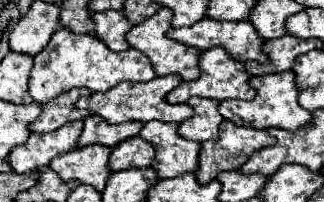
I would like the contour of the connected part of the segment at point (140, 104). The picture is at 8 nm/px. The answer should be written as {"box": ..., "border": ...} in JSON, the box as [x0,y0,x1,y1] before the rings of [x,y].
{"box":[76,76,192,124],"border":[[[160,76],[160,78],[154,78],[150,82],[140,82],[140,84],[122,82],[122,84],[110,88],[106,92],[94,92],[88,98],[80,98],[76,106],[90,110],[90,114],[98,114],[108,124],[122,124],[122,122],[130,122],[130,120],[138,120],[138,122],[160,120],[160,122],[180,124],[192,116],[192,108],[188,104],[174,106],[174,104],[166,102],[166,94],[170,90],[174,90],[180,82],[182,80],[178,80],[178,76]]]}

